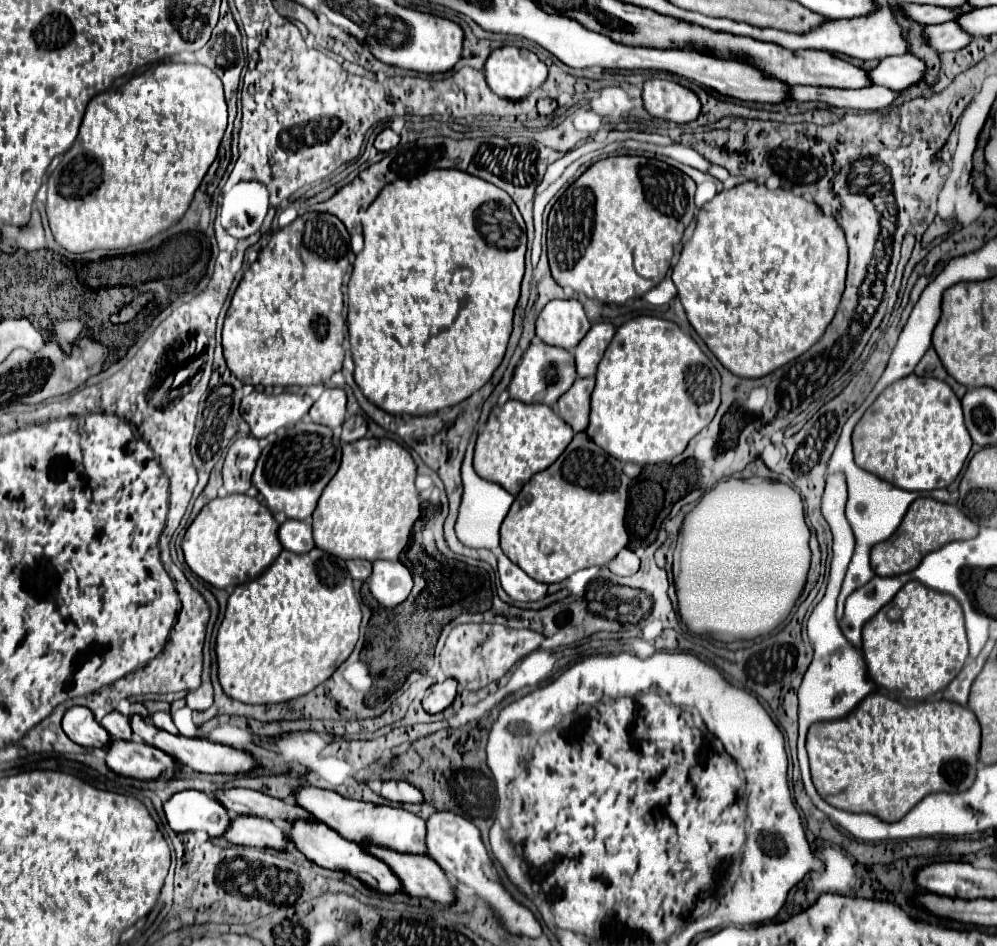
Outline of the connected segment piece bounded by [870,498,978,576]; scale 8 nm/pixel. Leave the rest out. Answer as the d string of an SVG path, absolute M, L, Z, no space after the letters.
M916 498L910 504L898 530L892 534L892 538L888 538L886 542L880 542L872 548L872 554L870 554L872 570L878 576L896 576L896 574L910 572L920 564L920 560L928 552L942 548L946 542L970 540L976 534L978 534L978 526L970 518L966 518L956 506L950 506L950 504L932 500L932 498Z

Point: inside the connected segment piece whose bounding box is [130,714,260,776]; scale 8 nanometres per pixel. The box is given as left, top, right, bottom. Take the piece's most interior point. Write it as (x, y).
(200, 754)

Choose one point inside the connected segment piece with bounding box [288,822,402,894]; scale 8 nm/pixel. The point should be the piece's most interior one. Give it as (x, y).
(320, 843)

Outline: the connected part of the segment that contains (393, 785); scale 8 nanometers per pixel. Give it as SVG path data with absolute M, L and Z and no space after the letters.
M384 782L382 784L382 792L380 792L386 800L392 800L392 802L412 802L412 804L422 804L426 802L422 792L414 786L410 786L408 782Z

